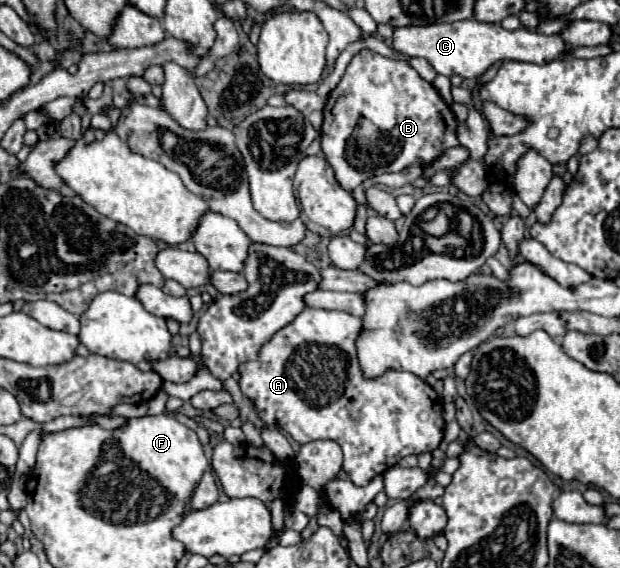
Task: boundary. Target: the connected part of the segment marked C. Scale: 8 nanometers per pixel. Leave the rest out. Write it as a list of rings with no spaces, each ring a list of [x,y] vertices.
[[[475,19],[455,21],[455,23],[435,23],[435,25],[407,25],[393,29],[393,49],[405,57],[423,57],[441,75],[461,75],[465,79],[475,79],[483,75],[493,63],[501,59],[547,63],[559,59],[569,45],[563,43],[559,35],[543,35],[519,27],[507,31],[499,23],[481,23]]]

